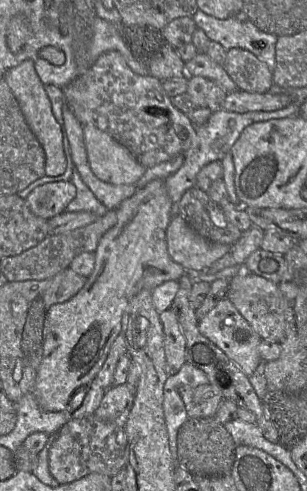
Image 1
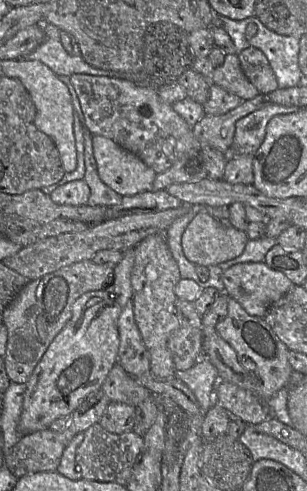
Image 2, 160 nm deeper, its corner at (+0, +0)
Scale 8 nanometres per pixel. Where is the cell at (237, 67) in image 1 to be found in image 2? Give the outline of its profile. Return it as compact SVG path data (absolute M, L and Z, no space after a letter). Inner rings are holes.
M248 47L238 52L238 57L244 74L260 93L267 94L279 88L276 75L260 49Z

